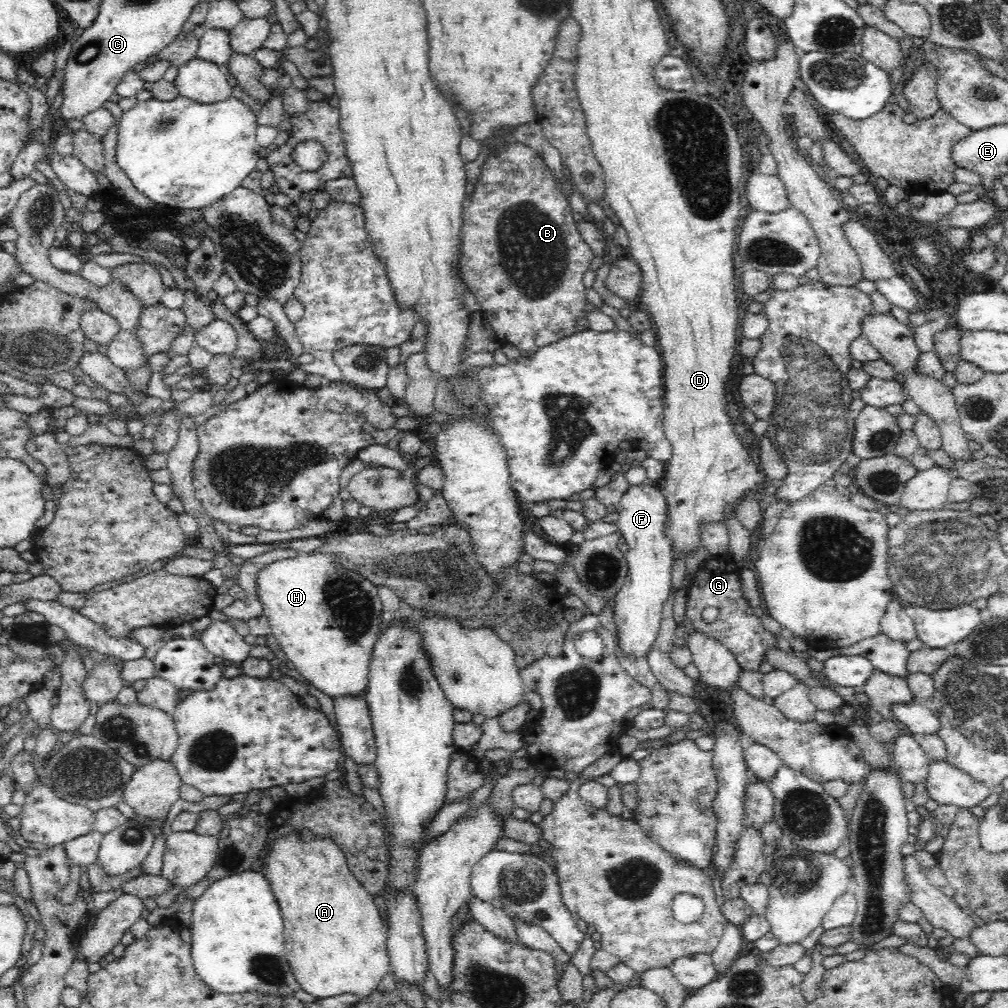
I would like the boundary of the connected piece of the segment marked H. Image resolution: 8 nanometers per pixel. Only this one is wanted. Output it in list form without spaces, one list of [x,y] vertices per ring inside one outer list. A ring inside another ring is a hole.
[[[314,552],[278,560],[261,568],[257,576],[257,593],[263,606],[263,616],[271,625],[271,633],[306,681],[332,699],[339,696],[365,697],[372,651],[383,622],[378,586],[354,569],[338,567],[335,556]]]

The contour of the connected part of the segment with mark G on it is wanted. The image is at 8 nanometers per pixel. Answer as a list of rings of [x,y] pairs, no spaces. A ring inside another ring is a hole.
[[[712,558],[704,566],[700,566],[696,578],[693,578],[692,586],[688,590],[688,606],[685,615],[690,618],[694,631],[704,636],[718,640],[726,647],[744,671],[758,671],[762,660],[765,660],[765,652],[770,647],[776,647],[776,634],[768,632],[761,624],[761,618],[754,616],[754,610],[742,593],[742,582],[740,582],[740,570],[730,558]],[[704,608],[718,608],[719,614],[715,622],[704,622],[702,611]]]

